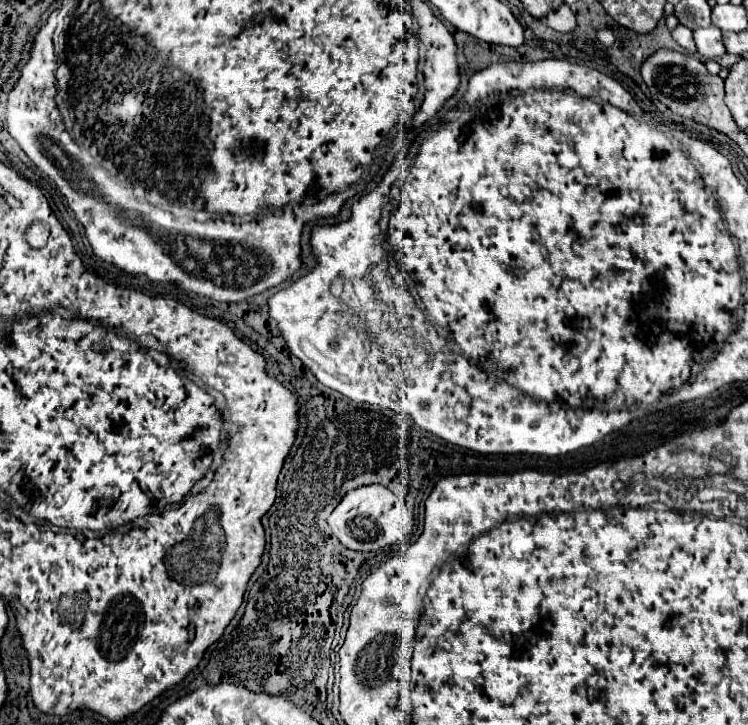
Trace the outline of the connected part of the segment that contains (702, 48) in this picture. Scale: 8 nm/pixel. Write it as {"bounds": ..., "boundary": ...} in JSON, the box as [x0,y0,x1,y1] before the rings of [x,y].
{"bounds":[694,26,726,58],"boundary":[[[716,26],[696,28],[694,42],[696,42],[696,50],[702,58],[718,58],[718,56],[726,54],[726,48],[722,44],[722,32]]]}

